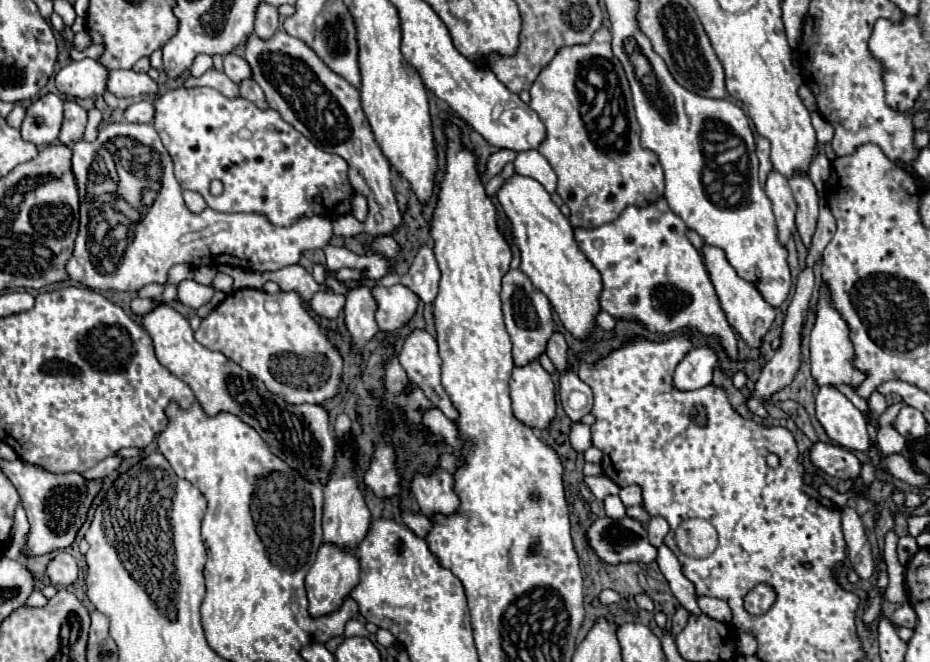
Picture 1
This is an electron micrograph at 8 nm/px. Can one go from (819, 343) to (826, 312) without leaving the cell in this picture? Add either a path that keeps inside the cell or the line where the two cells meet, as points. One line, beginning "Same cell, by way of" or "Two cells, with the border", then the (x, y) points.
Same cell, by way of (827, 332)

